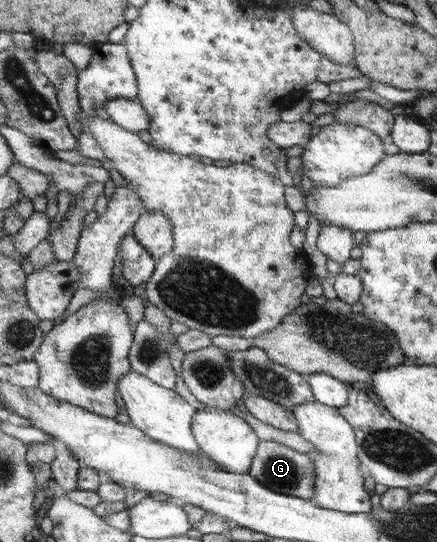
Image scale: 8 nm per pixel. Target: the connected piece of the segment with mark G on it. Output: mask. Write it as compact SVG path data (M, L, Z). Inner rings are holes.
M261 441L249 475L278 493L309 500L317 495L316 465L314 465L313 457L298 453L298 451L278 444L276 441Z

